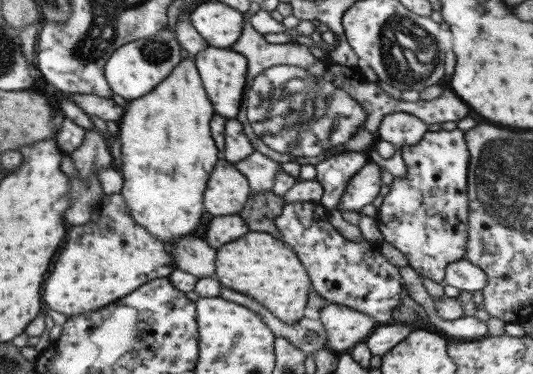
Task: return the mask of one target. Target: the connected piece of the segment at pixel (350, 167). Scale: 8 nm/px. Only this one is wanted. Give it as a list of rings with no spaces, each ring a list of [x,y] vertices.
[[[346,151],[321,161],[316,166],[316,180],[323,186],[320,203],[328,210],[336,209],[349,180],[369,161],[364,152]]]

